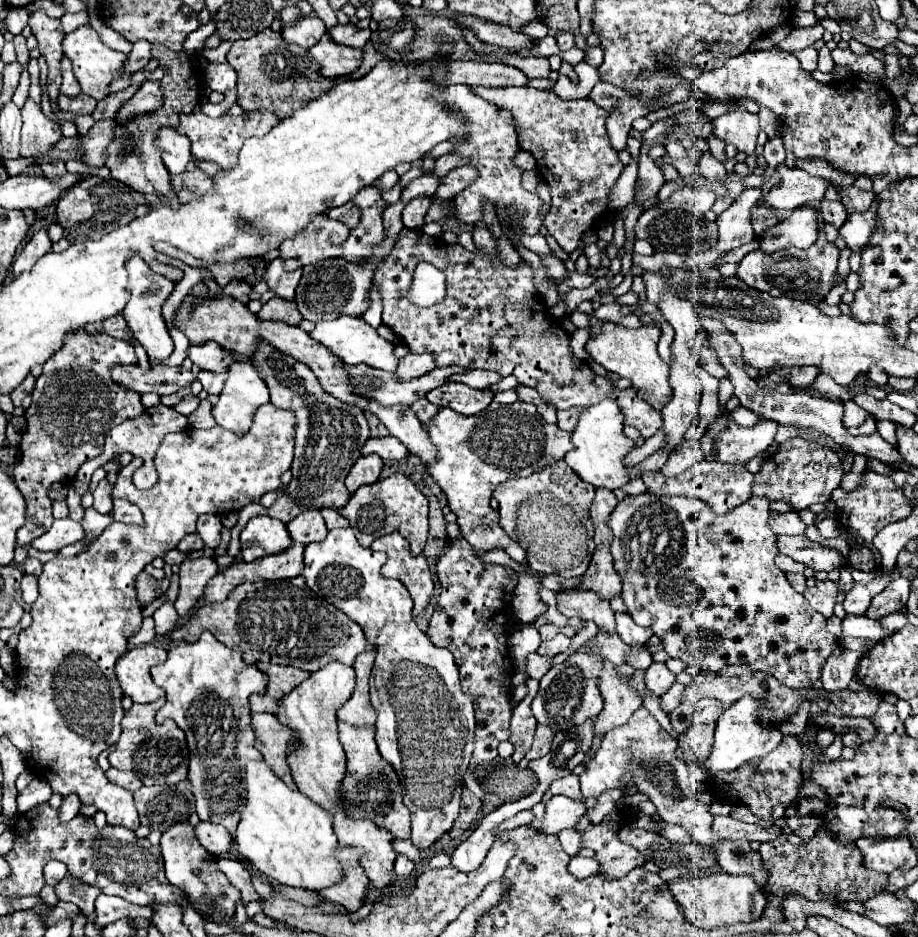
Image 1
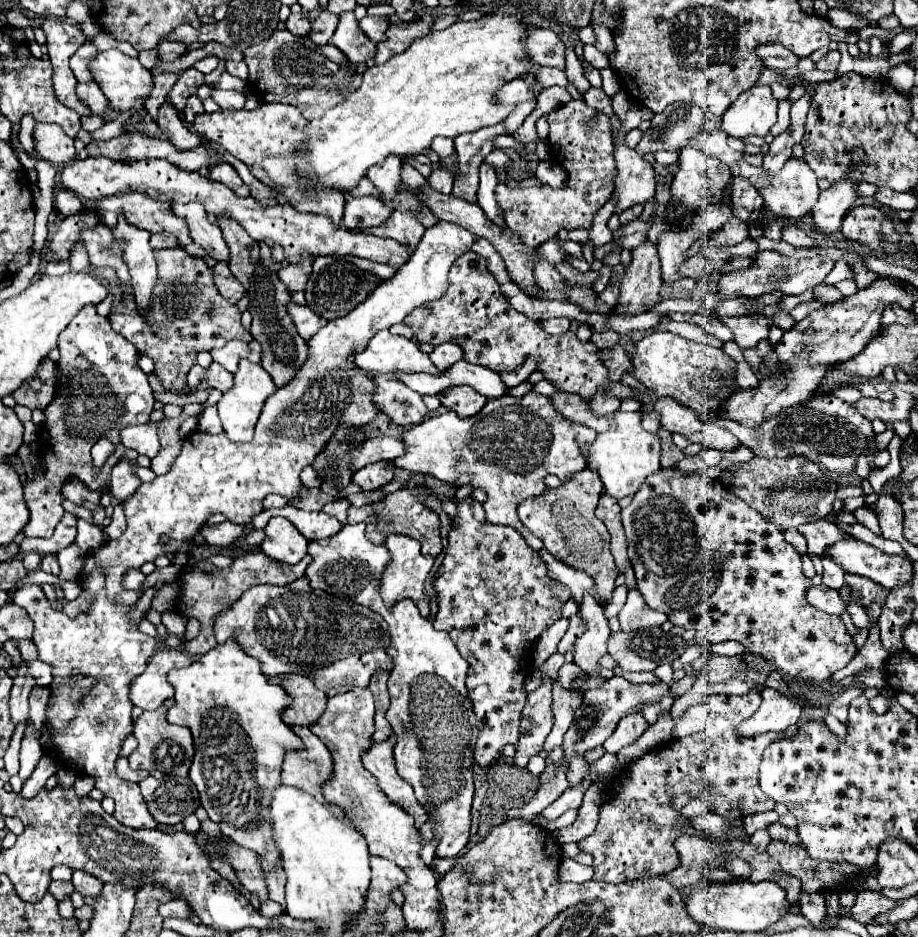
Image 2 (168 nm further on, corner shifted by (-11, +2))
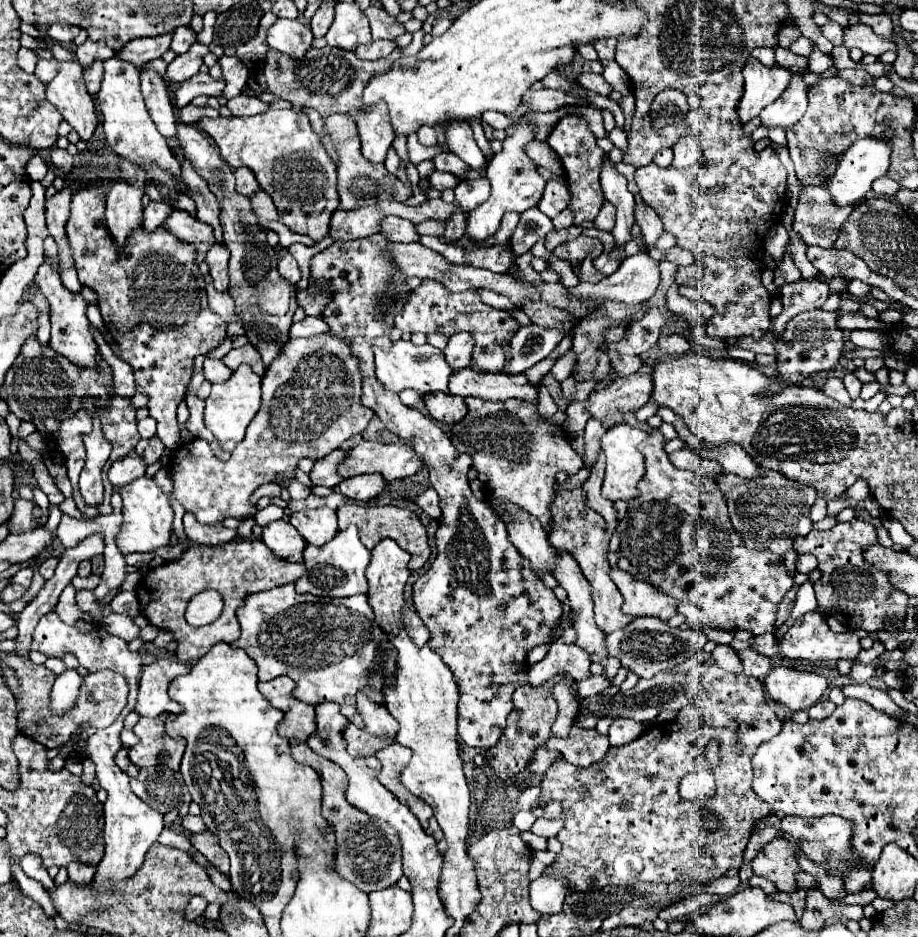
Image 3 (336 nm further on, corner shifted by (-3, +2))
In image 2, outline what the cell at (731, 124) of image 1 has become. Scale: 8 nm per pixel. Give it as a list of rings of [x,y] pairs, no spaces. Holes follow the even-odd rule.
[[[755,85],[747,89],[747,93],[743,93],[723,115],[723,131],[739,139],[745,139],[749,135],[765,137],[775,123],[777,123],[777,99],[771,95],[769,85]]]

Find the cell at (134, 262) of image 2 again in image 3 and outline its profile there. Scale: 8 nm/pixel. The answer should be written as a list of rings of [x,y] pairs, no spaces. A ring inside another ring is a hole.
[[[139,173],[139,185],[127,185],[127,181],[115,181],[107,193],[107,227],[123,245],[127,235],[143,223],[143,173]]]

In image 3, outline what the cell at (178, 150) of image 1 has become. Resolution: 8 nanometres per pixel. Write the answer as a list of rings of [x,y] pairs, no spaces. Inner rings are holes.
[[[149,67],[141,69],[141,93],[159,133],[163,137],[175,137],[175,127],[177,127],[175,107],[171,103],[167,83],[155,69]]]

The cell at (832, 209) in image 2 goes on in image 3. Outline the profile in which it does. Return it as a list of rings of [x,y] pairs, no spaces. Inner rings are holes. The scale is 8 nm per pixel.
[[[863,137],[859,141],[855,141],[849,151],[843,155],[833,179],[827,185],[827,191],[833,195],[835,203],[839,207],[845,205],[853,205],[855,201],[863,201],[869,191],[871,191],[871,183],[879,177],[887,175],[887,169],[891,165],[891,141],[889,139],[877,139],[877,137]]]

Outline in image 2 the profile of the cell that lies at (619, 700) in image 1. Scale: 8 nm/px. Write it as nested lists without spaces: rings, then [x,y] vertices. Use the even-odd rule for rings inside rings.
[[[631,713],[631,715],[623,717],[619,721],[615,733],[603,743],[605,751],[607,753],[617,753],[621,747],[635,743],[645,733],[647,727],[649,727],[649,723],[643,719],[641,713]]]

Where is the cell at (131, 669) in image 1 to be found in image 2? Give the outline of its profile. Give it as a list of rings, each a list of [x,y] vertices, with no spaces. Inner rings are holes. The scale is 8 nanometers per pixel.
[[[177,649],[157,651],[147,663],[147,669],[141,673],[141,677],[135,677],[135,681],[131,681],[129,685],[131,701],[141,709],[157,709],[165,699],[171,699],[175,691],[165,679],[167,671],[173,667],[187,667],[191,663],[193,657],[183,651]]]

